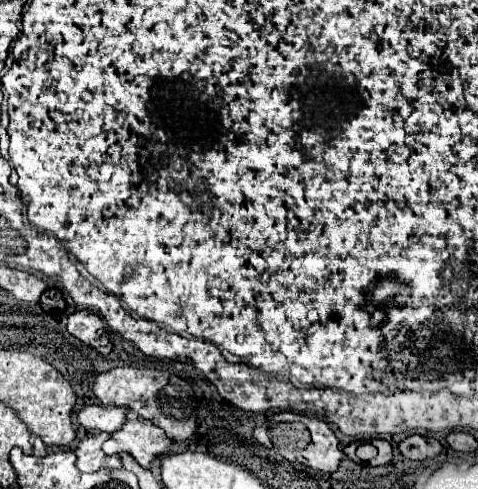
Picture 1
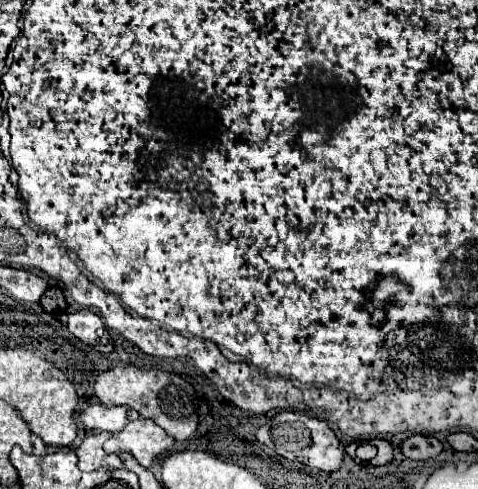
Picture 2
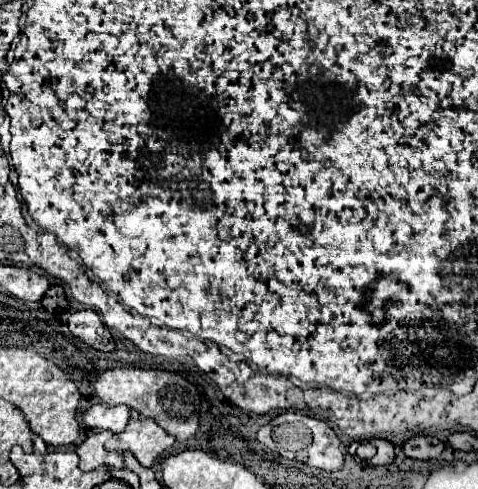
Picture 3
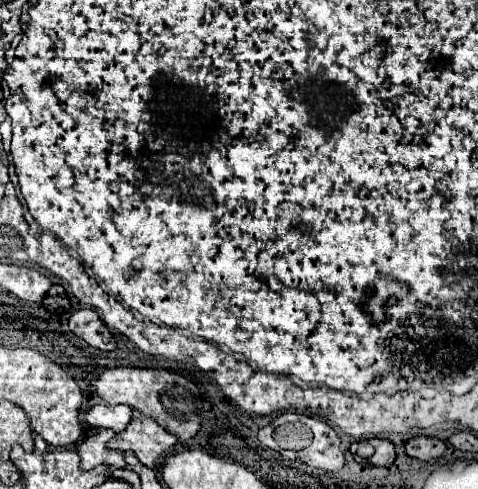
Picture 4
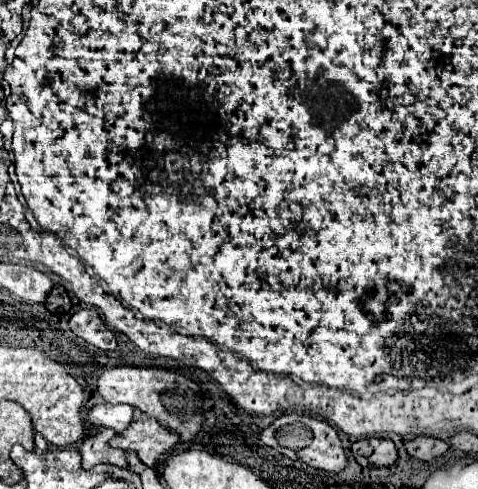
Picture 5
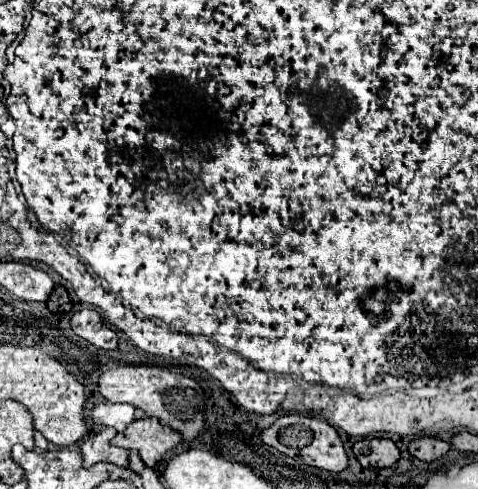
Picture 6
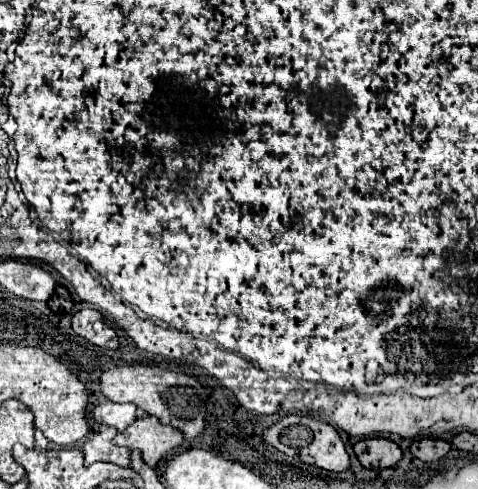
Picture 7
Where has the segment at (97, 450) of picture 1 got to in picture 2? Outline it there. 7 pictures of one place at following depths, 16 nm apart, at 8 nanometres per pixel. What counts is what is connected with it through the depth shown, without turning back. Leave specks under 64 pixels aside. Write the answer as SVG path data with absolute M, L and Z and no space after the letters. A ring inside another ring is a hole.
M110 432L100 434L88 434L80 446L74 450L78 456L78 468L82 472L94 472L98 468L122 468L122 460L118 454L106 454L102 450L102 444L110 438Z

